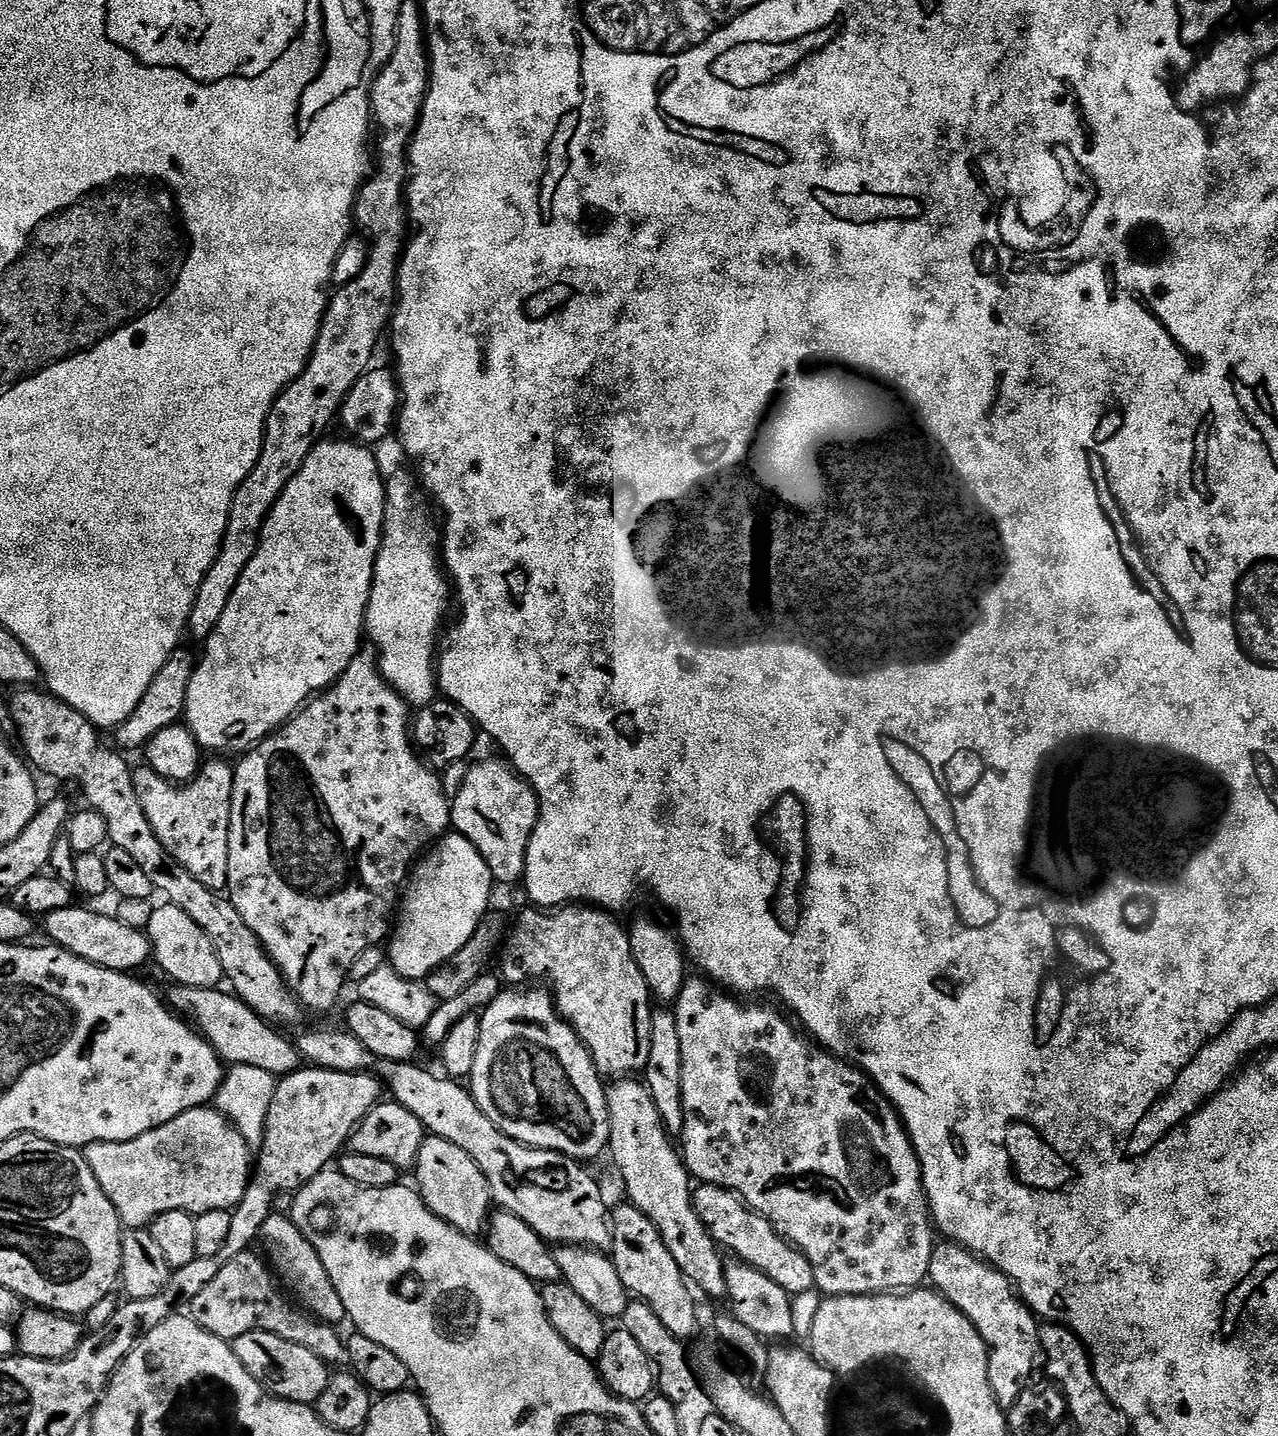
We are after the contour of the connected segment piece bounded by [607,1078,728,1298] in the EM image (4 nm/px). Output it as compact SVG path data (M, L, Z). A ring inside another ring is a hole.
M620 1078L613 1084L616 1085L607 1089L612 1126L610 1156L612 1152L616 1168L628 1187L627 1199L642 1210L654 1226L658 1226L658 1234L662 1234L666 1250L674 1254L674 1262L678 1262L685 1280L697 1289L700 1287L708 1296L727 1297L725 1257L720 1257L721 1249L696 1213L692 1204L693 1177L684 1165L684 1157L677 1145L676 1148L672 1145L673 1137L662 1122L662 1114L654 1104L648 1085L640 1078Z

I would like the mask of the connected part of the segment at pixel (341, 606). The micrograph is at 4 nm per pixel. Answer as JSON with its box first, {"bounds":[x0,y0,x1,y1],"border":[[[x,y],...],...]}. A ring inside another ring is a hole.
{"bounds":[183,439,386,754],"border":[[[321,439],[310,450],[308,457],[302,462],[302,470],[290,478],[286,490],[272,507],[272,513],[266,518],[264,529],[258,542],[258,550],[246,566],[242,578],[238,578],[238,586],[234,586],[234,594],[230,594],[230,602],[226,602],[226,611],[218,618],[218,626],[210,633],[203,645],[204,657],[199,657],[196,669],[190,678],[190,690],[186,690],[186,704],[183,719],[189,731],[200,744],[201,749],[212,751],[212,754],[243,754],[256,747],[260,741],[272,735],[276,729],[291,720],[313,696],[324,691],[354,662],[354,658],[362,651],[360,636],[365,635],[364,615],[370,602],[370,590],[374,578],[376,555],[380,549],[380,539],[384,537],[384,502],[386,499],[386,480],[380,477],[380,464],[371,447],[365,446],[355,439],[344,440]]]}

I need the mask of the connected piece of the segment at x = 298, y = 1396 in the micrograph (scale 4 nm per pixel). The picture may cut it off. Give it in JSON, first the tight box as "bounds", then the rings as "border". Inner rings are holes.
{"bounds":[231,1332,329,1405],"border":[[[251,1332],[242,1334],[231,1341],[234,1354],[238,1354],[238,1362],[254,1374],[254,1378],[273,1397],[282,1400],[293,1400],[299,1404],[315,1405],[316,1399],[328,1385],[329,1365],[324,1363],[318,1354],[314,1354],[306,1346],[290,1342],[286,1338],[278,1338],[278,1334],[269,1332]]]}

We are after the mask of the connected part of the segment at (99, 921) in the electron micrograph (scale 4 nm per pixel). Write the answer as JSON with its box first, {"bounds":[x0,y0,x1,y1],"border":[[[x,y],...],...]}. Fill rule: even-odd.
{"bounds":[42,906,153,973],"border":[[[73,906],[48,913],[43,917],[42,924],[45,934],[52,939],[49,941],[55,947],[64,948],[75,956],[86,958],[86,962],[94,962],[115,972],[135,973],[135,968],[153,959],[152,943],[148,941],[147,931],[126,926],[126,922],[116,919],[112,914],[103,916],[100,912]]]}

